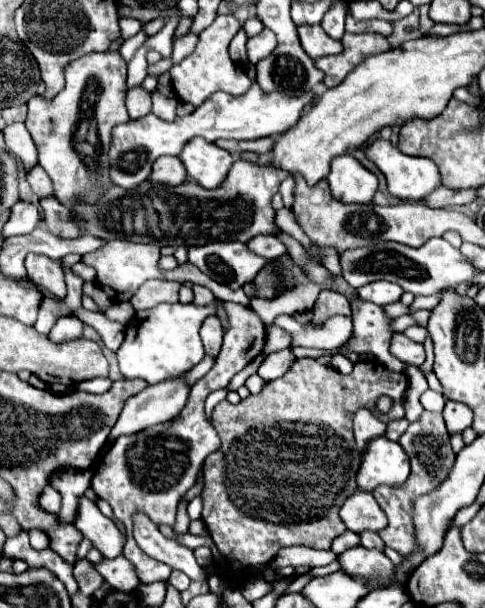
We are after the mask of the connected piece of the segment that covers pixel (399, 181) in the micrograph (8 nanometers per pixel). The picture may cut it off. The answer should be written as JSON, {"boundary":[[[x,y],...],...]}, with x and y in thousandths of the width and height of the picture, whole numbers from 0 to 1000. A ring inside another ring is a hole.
{"boundary":[[[773,229],[769,235],[748,242],[748,252],[757,255],[761,265],[769,265],[781,281],[794,288],[798,298],[798,311],[810,324],[823,324],[831,331],[868,331],[876,327],[893,311],[901,311],[905,301],[905,285],[901,275],[893,271],[893,265],[885,262],[868,262],[868,258],[843,258],[835,252],[827,252],[806,232],[798,229]]]}

